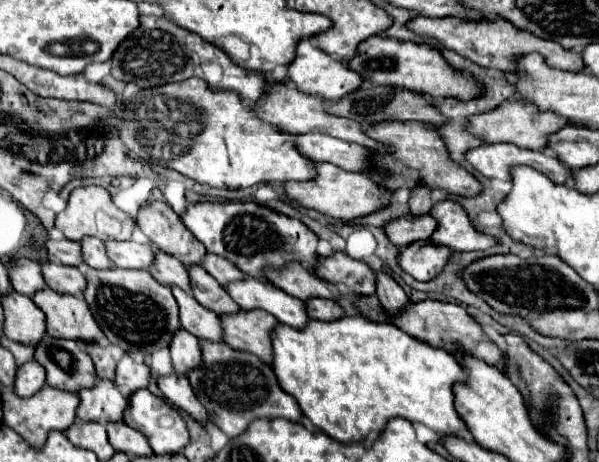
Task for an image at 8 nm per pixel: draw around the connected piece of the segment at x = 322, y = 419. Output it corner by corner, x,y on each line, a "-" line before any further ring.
342,317
338,321
314,321
298,331
290,325
278,325
272,333
274,373
280,387
290,393
302,413
326,435
340,443
360,443
368,433
382,433
390,419
402,417
412,423
422,423
440,439
450,435
468,435
468,427
454,407
454,385
466,383
468,373
456,357
444,349
434,349
422,343
394,323
372,323
366,317

